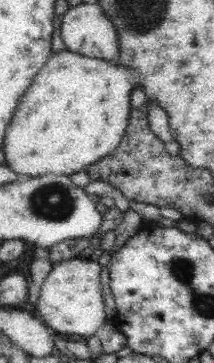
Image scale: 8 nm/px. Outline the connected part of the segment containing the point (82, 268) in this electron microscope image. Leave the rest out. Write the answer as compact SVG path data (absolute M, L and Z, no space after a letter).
M69 260L55 264L53 272L45 278L41 288L41 296L35 308L35 314L41 318L45 326L49 326L55 334L71 340L87 340L97 336L97 330L107 324L105 318L105 304L101 294L101 272L103 268L93 260Z

